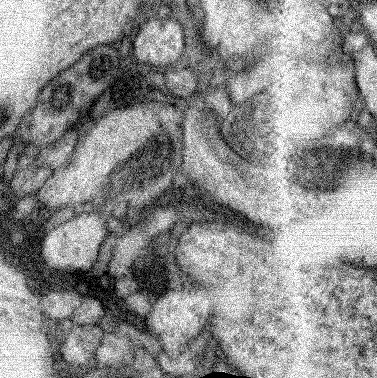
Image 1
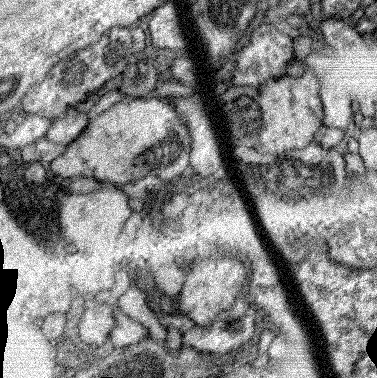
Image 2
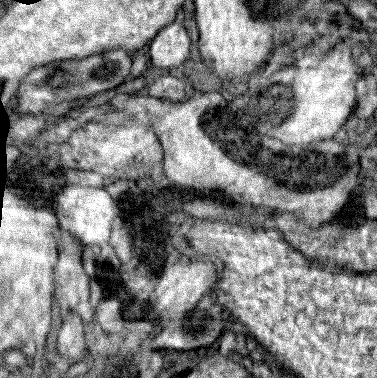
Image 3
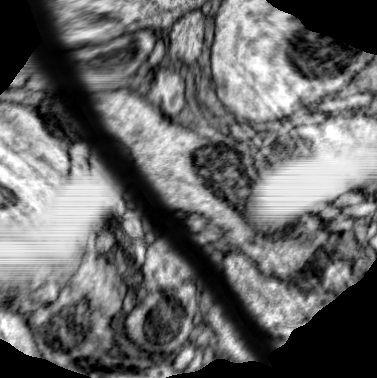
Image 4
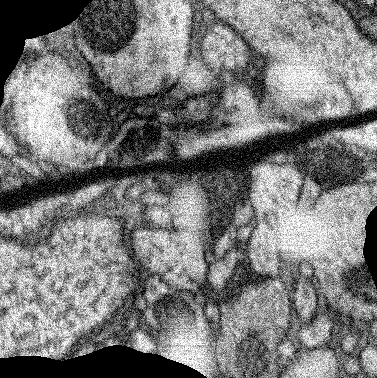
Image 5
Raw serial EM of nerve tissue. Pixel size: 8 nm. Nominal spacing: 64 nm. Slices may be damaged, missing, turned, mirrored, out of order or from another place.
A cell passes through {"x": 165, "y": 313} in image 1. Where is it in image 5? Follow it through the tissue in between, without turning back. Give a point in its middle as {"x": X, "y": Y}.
{"x": 175, "y": 255}

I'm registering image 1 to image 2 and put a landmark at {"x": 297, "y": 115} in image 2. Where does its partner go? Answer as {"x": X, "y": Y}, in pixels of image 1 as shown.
{"x": 331, "y": 99}

